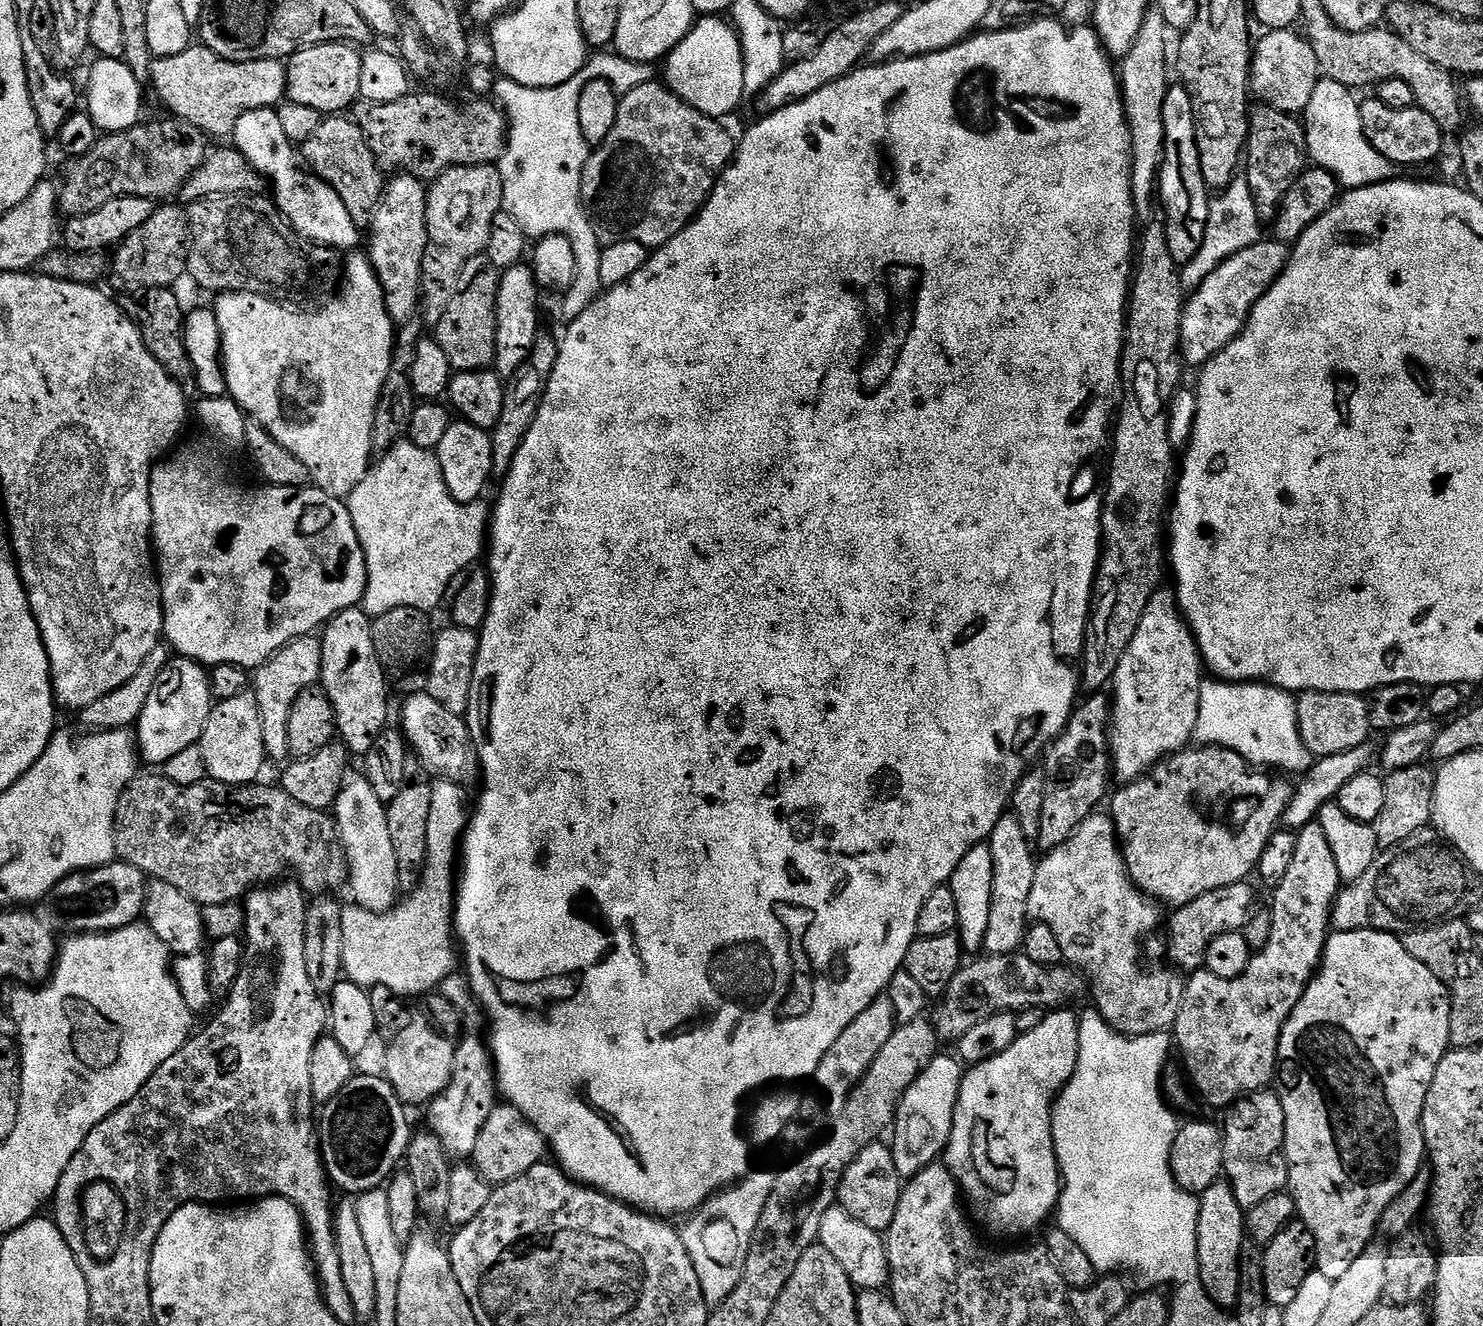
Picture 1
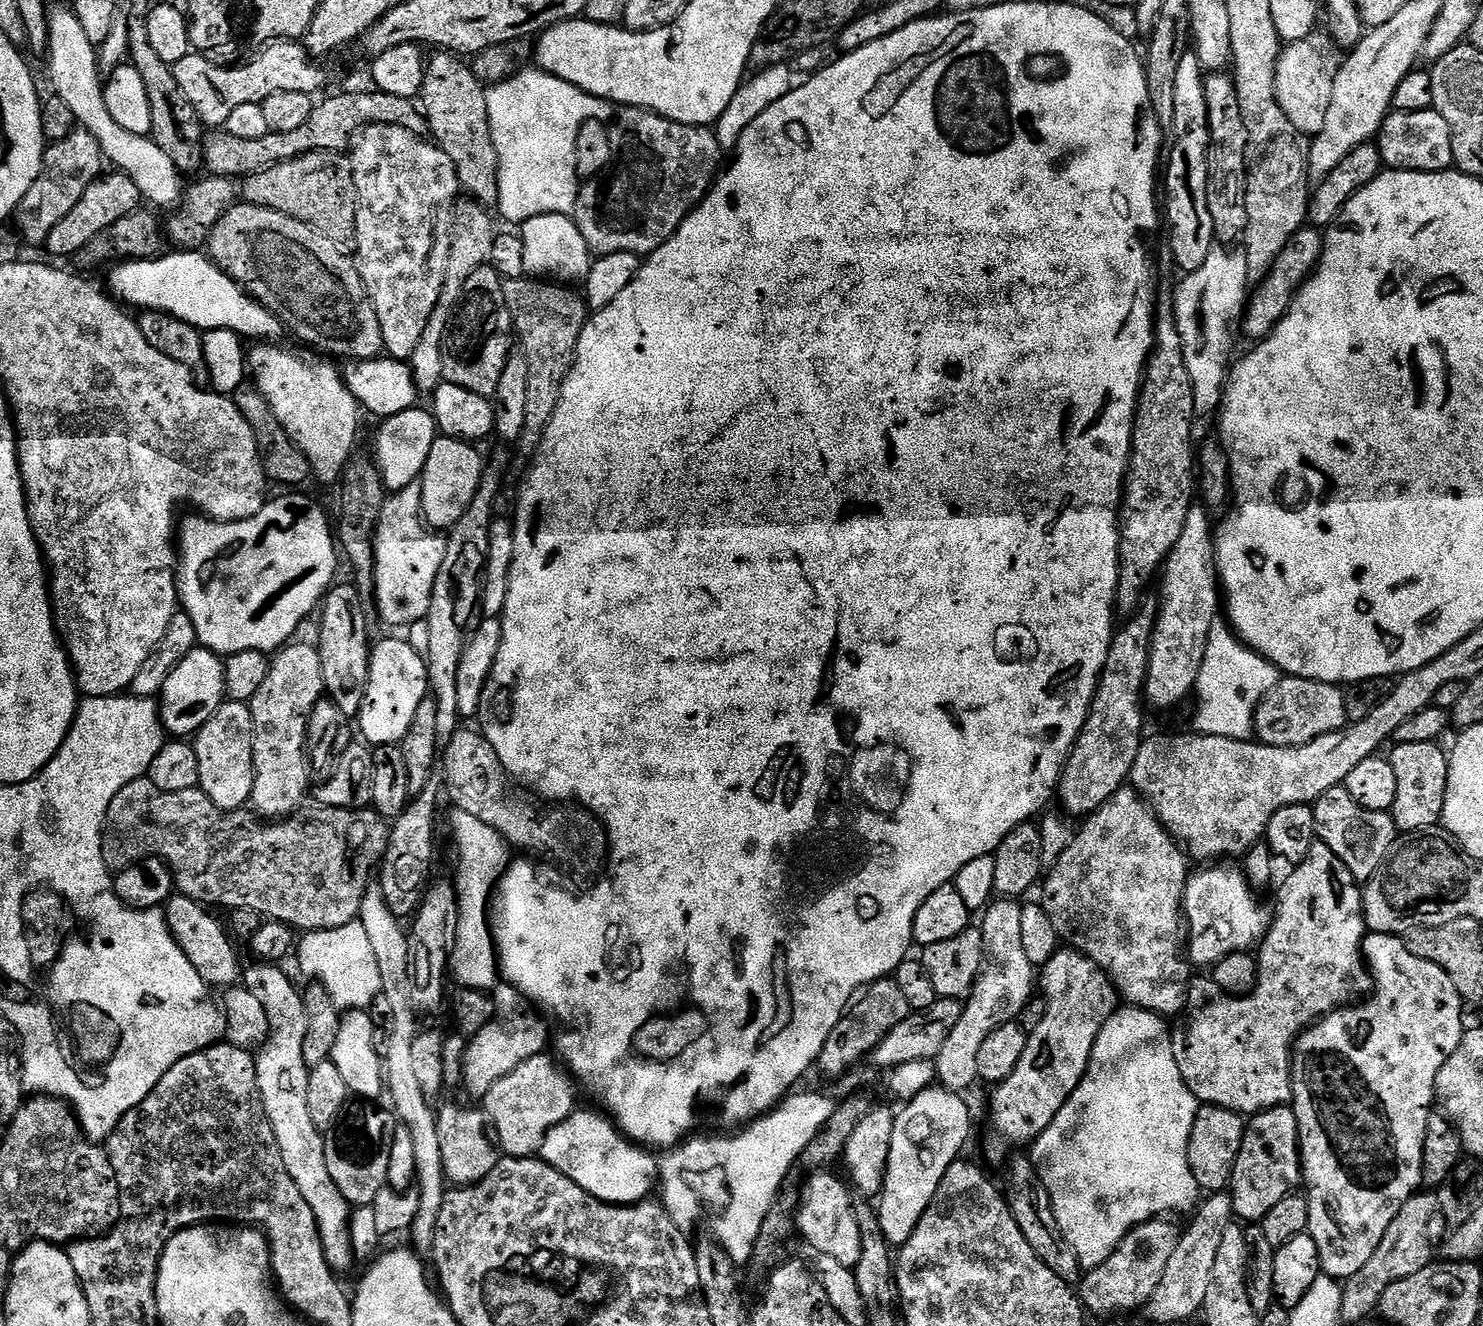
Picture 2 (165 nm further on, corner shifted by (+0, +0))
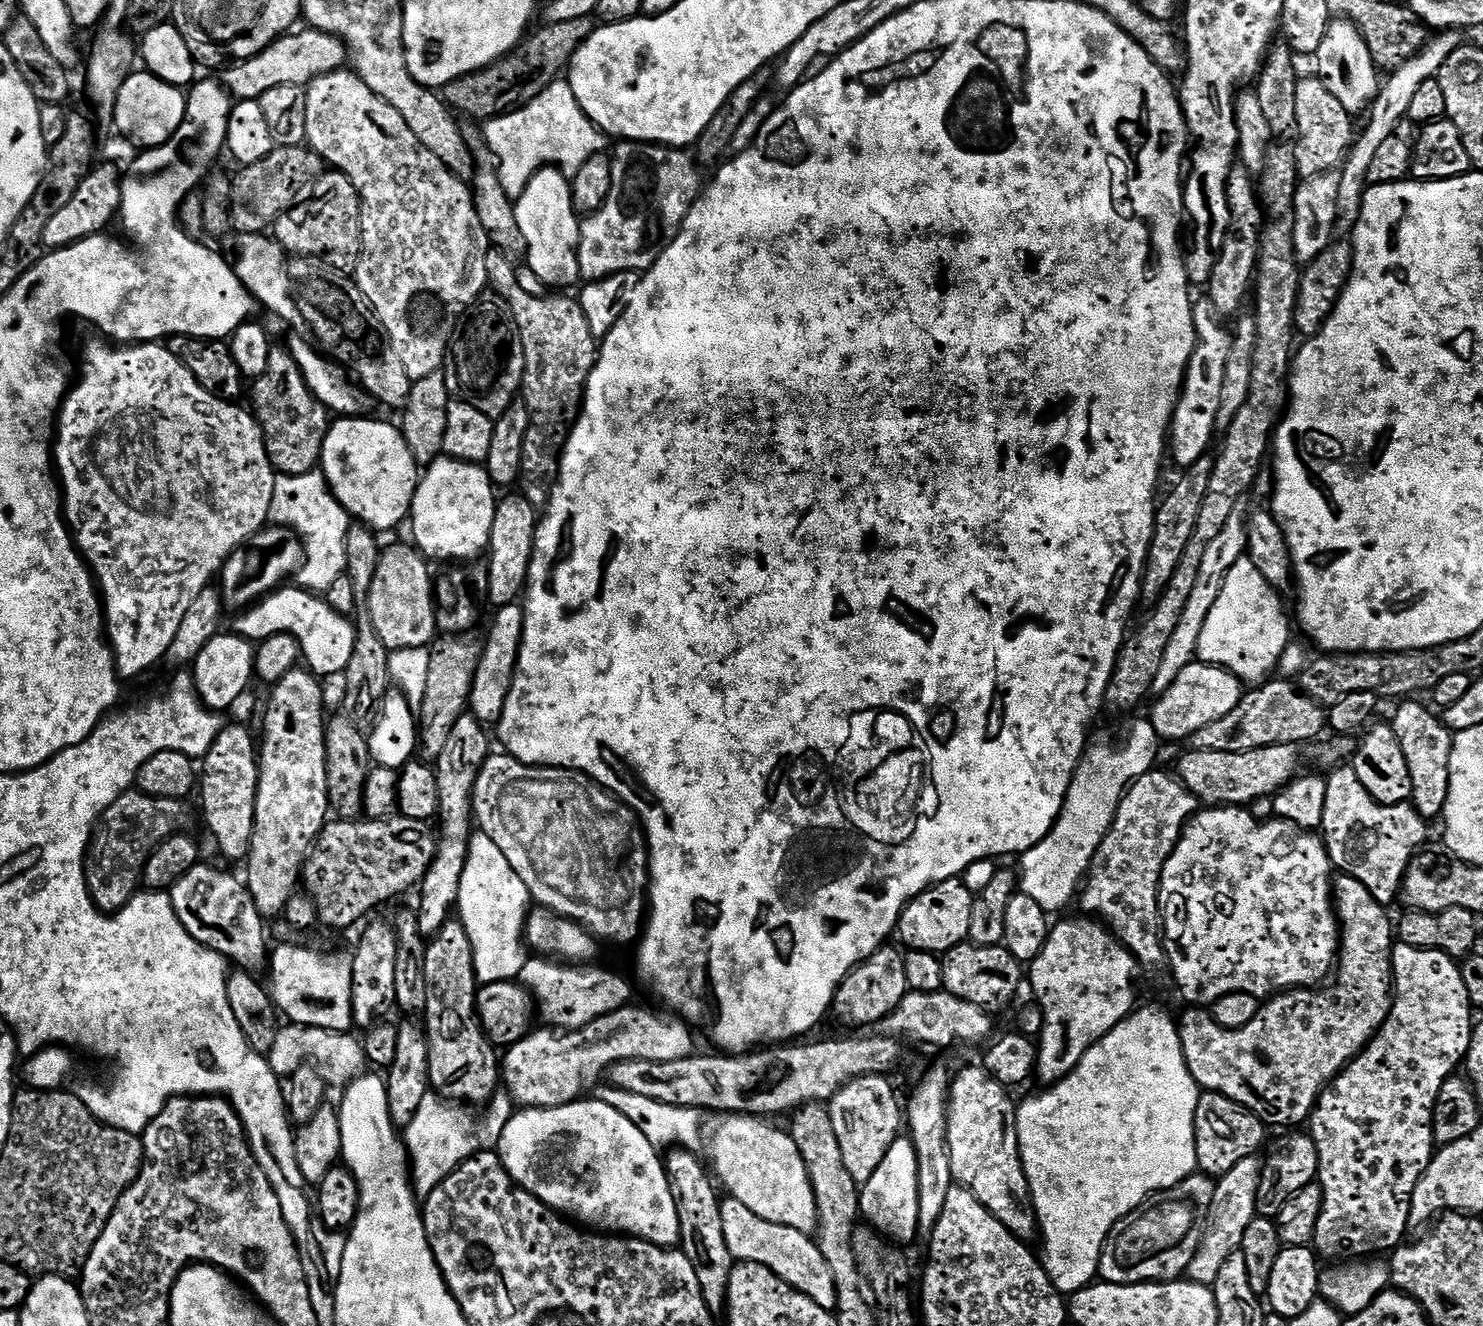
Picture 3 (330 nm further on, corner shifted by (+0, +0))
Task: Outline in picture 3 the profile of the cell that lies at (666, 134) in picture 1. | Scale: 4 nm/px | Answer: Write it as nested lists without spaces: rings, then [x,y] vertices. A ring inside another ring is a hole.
[[[620,140],[617,145],[610,152],[610,194],[606,194],[606,202],[602,202],[597,212],[587,213],[580,222],[578,270],[580,279],[584,282],[610,278],[623,272],[643,273],[651,268],[667,244],[679,234],[686,214],[702,191],[701,169],[691,151],[670,148],[666,144],[647,144],[641,140]]]

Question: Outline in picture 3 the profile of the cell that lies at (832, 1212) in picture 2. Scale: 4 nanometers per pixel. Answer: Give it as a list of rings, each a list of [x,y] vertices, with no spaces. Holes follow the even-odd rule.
[[[724,1114],[717,1120],[720,1121],[712,1132],[708,1152],[712,1155],[711,1169],[723,1191],[728,1191],[731,1199],[742,1202],[746,1210],[754,1210],[758,1218],[766,1218],[766,1222],[778,1222],[799,1232],[815,1233],[820,1211],[806,1162],[802,1162],[802,1154],[798,1146],[794,1146],[791,1134],[758,1116]]]

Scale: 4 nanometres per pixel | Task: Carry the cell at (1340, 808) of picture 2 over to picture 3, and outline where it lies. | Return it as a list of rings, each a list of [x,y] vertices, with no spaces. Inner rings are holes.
[[[1337,766],[1326,776],[1326,810],[1322,810],[1322,822],[1319,831],[1325,847],[1328,848],[1332,867],[1337,873],[1353,876],[1374,898],[1385,906],[1397,903],[1400,886],[1404,882],[1404,875],[1415,858],[1417,852],[1425,847],[1424,839],[1428,836],[1429,825],[1423,816],[1419,816],[1411,803],[1380,804],[1370,794],[1366,794],[1366,786],[1358,782],[1358,774],[1350,766]]]

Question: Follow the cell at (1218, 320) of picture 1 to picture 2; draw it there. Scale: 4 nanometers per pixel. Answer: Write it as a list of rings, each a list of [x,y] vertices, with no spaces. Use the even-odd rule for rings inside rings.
[[[1305,226],[1290,238],[1290,242],[1285,246],[1274,266],[1263,280],[1259,281],[1260,288],[1251,293],[1250,299],[1246,305],[1246,311],[1242,316],[1242,329],[1246,335],[1252,339],[1252,342],[1259,342],[1265,336],[1271,334],[1276,329],[1276,324],[1282,317],[1288,313],[1288,308],[1292,305],[1292,299],[1296,293],[1316,270],[1324,253],[1324,232],[1321,229]]]

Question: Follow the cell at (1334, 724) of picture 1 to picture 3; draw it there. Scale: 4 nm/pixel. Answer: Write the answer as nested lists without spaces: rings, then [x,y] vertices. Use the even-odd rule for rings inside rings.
[[[1272,678],[1245,691],[1238,706],[1234,706],[1226,718],[1218,718],[1218,722],[1202,726],[1202,730],[1191,736],[1190,744],[1198,752],[1249,752],[1279,744],[1304,746],[1307,740],[1323,737],[1323,732],[1326,732],[1325,705],[1311,700],[1295,683],[1284,678]]]

